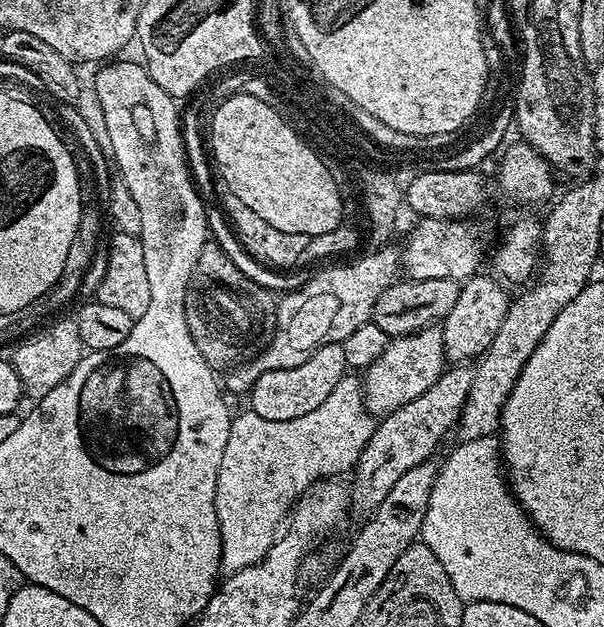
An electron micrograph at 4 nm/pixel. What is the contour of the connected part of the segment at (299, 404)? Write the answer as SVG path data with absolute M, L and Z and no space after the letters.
M339 343L323 345L313 355L303 361L303 365L295 365L295 369L275 369L265 371L255 381L255 385L247 392L248 410L254 411L266 421L295 421L295 417L304 417L316 409L325 398L332 393L335 385L343 381L343 377L350 370L347 356Z

